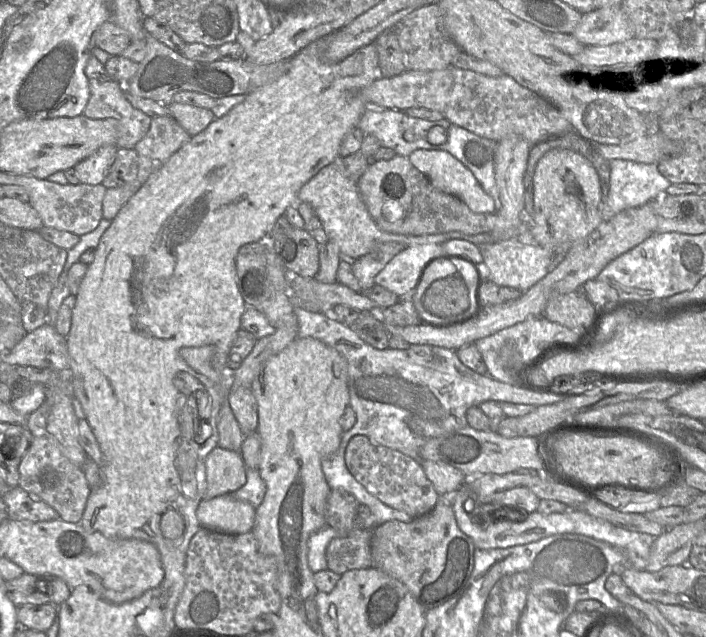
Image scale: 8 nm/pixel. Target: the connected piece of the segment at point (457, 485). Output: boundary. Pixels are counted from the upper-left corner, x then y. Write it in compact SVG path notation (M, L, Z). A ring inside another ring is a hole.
M420 460L420 463L440 496L460 489L467 481L464 473L449 464L432 460Z

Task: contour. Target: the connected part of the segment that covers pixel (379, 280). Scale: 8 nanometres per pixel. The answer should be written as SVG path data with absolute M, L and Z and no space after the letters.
M438 243L408 246L375 276L375 283L400 296L412 290L423 267L446 253Z

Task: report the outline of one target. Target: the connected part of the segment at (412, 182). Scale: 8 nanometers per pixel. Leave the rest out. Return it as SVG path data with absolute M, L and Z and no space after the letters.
M396 154L390 160L371 161L358 179L357 186L374 222L389 233L424 235L458 231L472 235L509 226L509 221L496 212L474 213L456 196L434 187L406 156Z

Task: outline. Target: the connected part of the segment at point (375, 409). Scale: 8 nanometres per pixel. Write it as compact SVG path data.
M303 308L293 309L298 320L297 338L312 337L318 339L336 349L347 360L349 406L356 414L356 422L351 429L343 432L339 448L333 455L322 460L321 467L331 489L345 490L352 494L359 504L370 508L376 517L375 527L391 520L408 523L413 521L414 518L403 511L384 504L368 492L349 472L345 463L345 451L353 437L363 435L381 446L397 450L411 458L419 459L419 449L429 439L466 427L468 425L466 411L472 406L478 406L488 400L541 406L560 402L567 397L561 392L530 390L515 384L497 381L488 374L478 374L466 367L459 360L456 351L452 349L427 344L414 344L404 350L389 347L379 350L364 342L349 326L336 320L330 313L311 312Z

